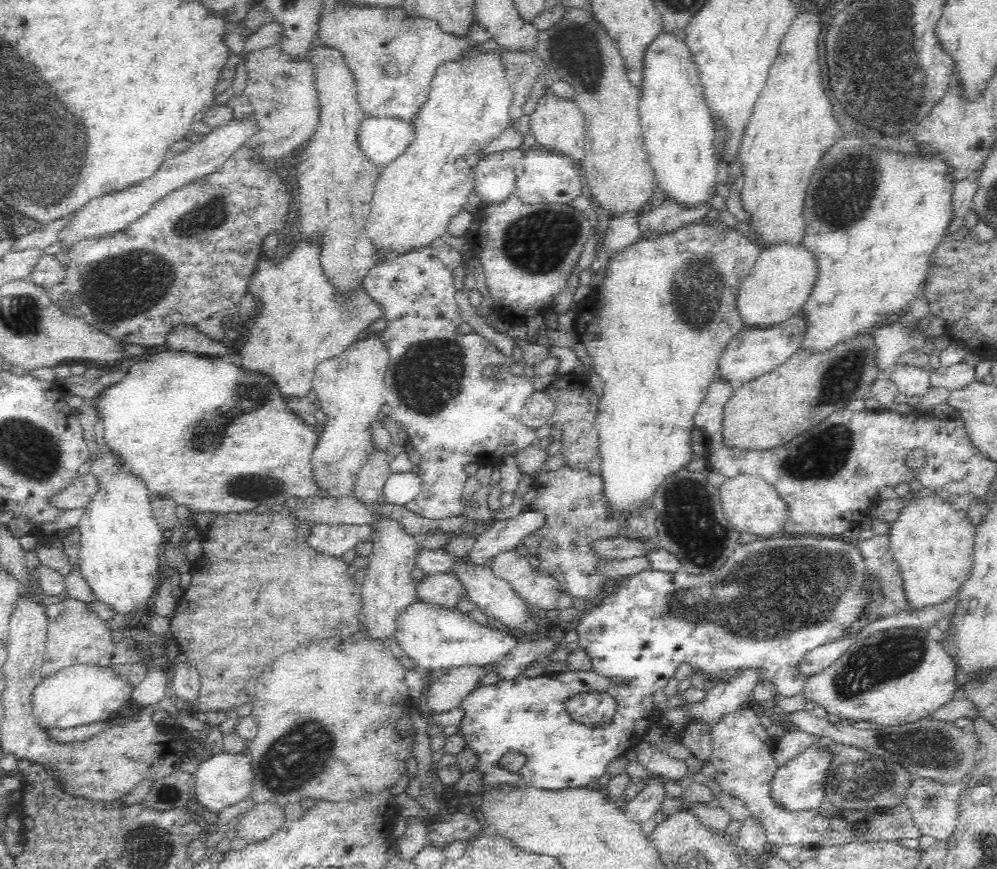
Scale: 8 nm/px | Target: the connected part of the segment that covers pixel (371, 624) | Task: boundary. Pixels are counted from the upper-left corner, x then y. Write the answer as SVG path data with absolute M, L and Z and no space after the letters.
M380 513L372 518L368 525L371 530L369 540L373 544L373 549L369 554L368 572L361 584L363 626L364 631L372 637L385 640L393 635L397 614L417 598L417 584L410 576L410 572L415 567L419 541L404 529L402 523L388 517L386 513Z

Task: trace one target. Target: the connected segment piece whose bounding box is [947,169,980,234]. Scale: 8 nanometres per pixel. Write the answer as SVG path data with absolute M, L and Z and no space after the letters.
M980 169L973 171L955 182L955 190L952 198L955 218L949 227L947 234L964 227L964 218L973 208L973 199L977 192L978 180L980 180L980 175L978 174L980 174Z

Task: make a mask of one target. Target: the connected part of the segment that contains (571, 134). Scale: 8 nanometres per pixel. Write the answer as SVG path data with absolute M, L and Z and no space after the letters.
M547 88L529 116L530 133L536 139L535 144L566 155L573 160L577 168L582 169L585 145L584 115L574 100L558 97L552 89Z

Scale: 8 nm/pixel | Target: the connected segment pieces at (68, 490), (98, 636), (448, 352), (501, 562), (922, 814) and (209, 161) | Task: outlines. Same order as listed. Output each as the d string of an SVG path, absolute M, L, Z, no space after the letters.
M80 474L72 482L60 490L54 491L49 497L45 498L48 506L59 508L59 510L72 510L72 508L82 508L90 495L96 492L96 480L91 474Z
M68 598L63 603L60 616L48 624L46 650L43 656L41 674L43 679L53 676L73 664L136 664L144 660L144 650L133 644L126 646L122 639L111 631L97 613L88 608L86 602Z
M431 245L412 250L407 256L401 257L396 261L388 261L385 264L374 266L368 274L363 276L362 280L368 295L384 307L384 319L387 322L387 327L381 332L381 340L386 344L389 352L389 363L383 378L385 384L385 403L391 408L392 418L396 418L396 422L403 427L404 434L408 434L406 443L410 444L420 456L420 461L417 464L420 471L417 473L417 476L420 478L421 487L418 496L407 502L404 506L408 510L415 512L418 516L436 520L465 516L465 508L463 507L461 498L463 488L469 480L468 474L464 471L468 464L478 464L480 467L496 466L505 456L514 456L517 450L529 447L537 441L536 429L524 426L524 423L521 423L519 419L524 404L536 392L532 377L528 377L525 374L516 376L506 368L496 368L496 366L493 366L492 362L500 362L500 354L492 354L490 356L492 346L490 346L491 343L489 341L487 342L486 338L479 336L475 332L464 335L458 334L461 317L459 315L458 305L454 301L454 294L456 294L457 290L454 288L453 280L452 271L438 259L437 253Z
M522 550L506 551L492 559L491 569L500 579L508 582L514 594L535 612L556 610L562 594L560 583L552 575L536 572Z
M912 776L904 802L910 807L913 822L922 829L922 834L947 842L956 831L958 800L947 798L944 784Z
M253 118L244 122L232 120L226 126L220 126L210 131L200 142L188 146L181 154L168 155L158 166L158 170L148 178L127 186L124 190L114 191L99 198L90 200L74 215L74 220L62 230L58 244L69 249L75 242L86 238L100 238L100 236L114 234L124 230L128 224L146 215L160 200L172 195L182 186L194 182L199 178L212 174L228 160L244 141L256 130Z

